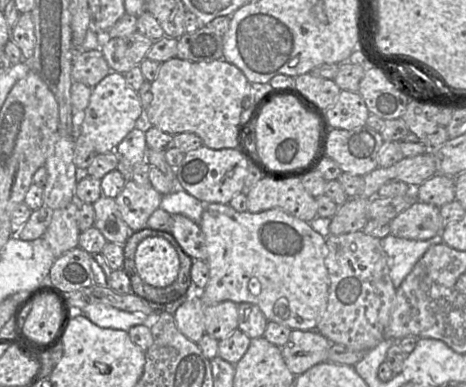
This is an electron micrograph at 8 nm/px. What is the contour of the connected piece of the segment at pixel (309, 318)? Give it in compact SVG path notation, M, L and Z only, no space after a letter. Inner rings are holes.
M210 203L205 204L199 225L206 243L209 281L203 290L193 290L183 304L172 310L177 328L184 336L198 343L205 334L205 307L223 301L254 304L259 307L268 321L291 330L316 330L326 307L330 278L325 265L326 238L317 233L309 222L300 220L281 209L270 209L259 213L237 212L229 204Z

